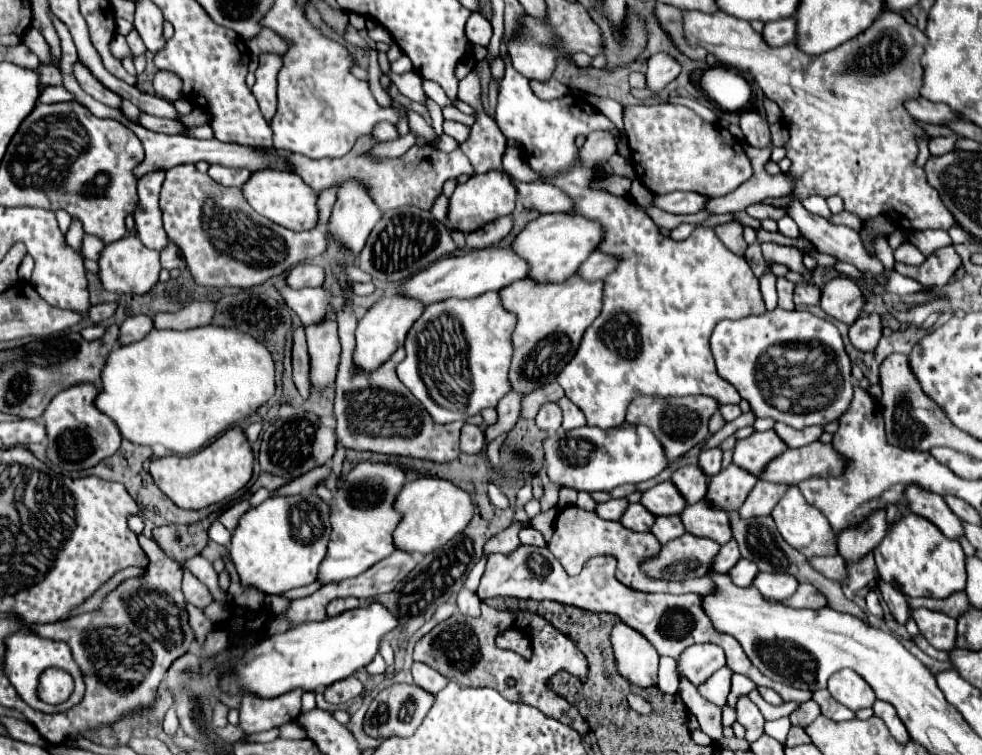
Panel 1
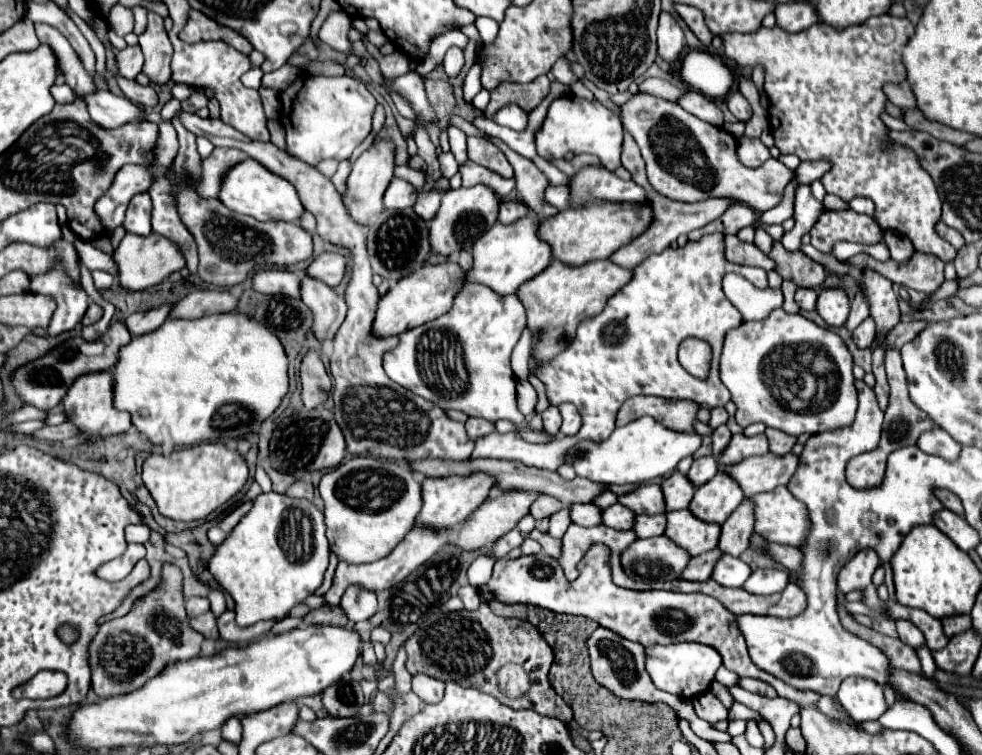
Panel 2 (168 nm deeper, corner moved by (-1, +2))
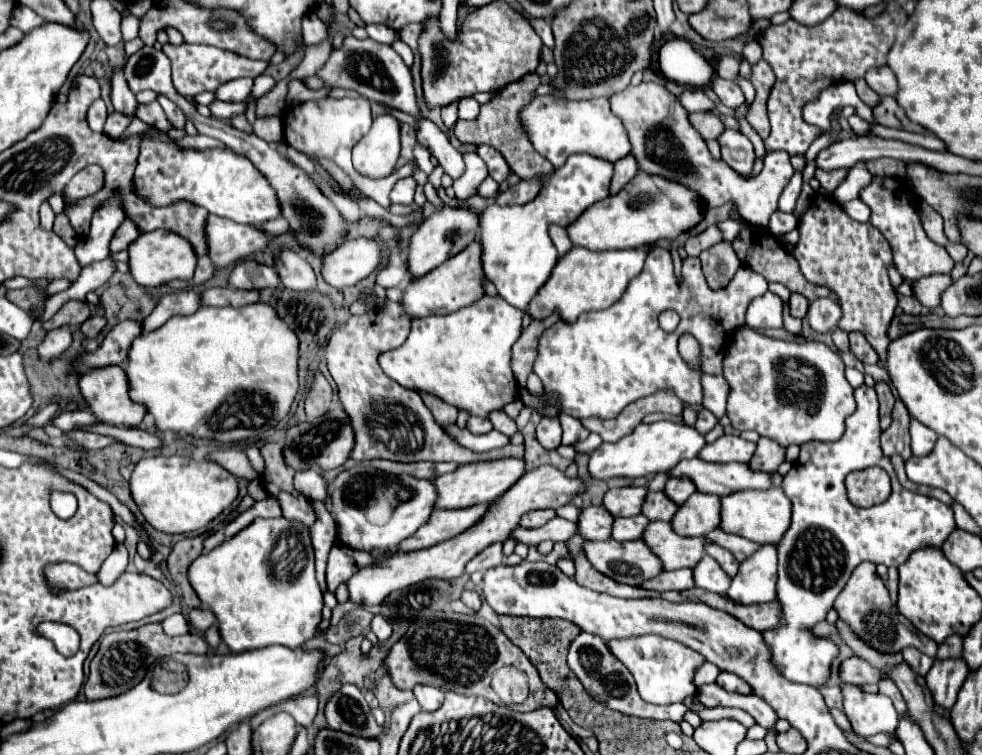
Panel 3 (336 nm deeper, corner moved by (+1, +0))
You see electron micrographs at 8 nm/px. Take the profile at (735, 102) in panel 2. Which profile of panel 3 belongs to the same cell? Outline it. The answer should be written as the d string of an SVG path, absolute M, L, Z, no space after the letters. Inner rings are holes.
M714 77L710 85L712 85L712 91L718 95L722 105L738 109L744 103L744 95L742 95L742 91L740 91L740 87L736 83L728 83L726 79Z

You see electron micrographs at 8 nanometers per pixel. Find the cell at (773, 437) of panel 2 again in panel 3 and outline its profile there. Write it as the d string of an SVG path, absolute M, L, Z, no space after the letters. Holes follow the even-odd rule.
M762 437L758 441L758 447L756 447L752 459L748 461L748 467L752 471L774 473L782 461L784 461L784 447L780 447L778 443Z

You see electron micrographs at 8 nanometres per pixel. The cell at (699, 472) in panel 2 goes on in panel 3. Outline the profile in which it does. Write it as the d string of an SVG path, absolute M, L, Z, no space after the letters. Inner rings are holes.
M668 479L668 483L664 485L664 493L676 505L682 505L694 491L696 491L696 487L692 485L690 479Z

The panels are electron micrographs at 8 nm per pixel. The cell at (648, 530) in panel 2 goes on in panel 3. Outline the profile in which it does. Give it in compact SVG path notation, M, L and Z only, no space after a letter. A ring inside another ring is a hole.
M634 515L634 517L628 517L628 519L614 519L612 523L612 539L616 541L634 541L634 539L640 539L646 525L650 521L644 517L644 515Z

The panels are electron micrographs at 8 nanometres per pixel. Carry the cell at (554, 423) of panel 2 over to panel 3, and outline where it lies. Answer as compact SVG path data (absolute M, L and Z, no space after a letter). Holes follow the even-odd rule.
M544 417L544 419L538 423L536 433L538 433L538 441L540 441L540 445L542 445L544 449L552 451L552 449L556 449L556 447L560 445L562 427L560 427L560 421L558 421L556 417L552 417L552 419Z

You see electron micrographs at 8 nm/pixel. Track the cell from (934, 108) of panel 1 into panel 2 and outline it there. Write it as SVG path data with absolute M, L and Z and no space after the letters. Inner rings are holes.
M902 81L898 85L886 85L884 87L884 93L888 95L888 99L898 105L900 109L914 109L916 107L916 101L914 101L914 93L910 89L910 83L908 81Z

